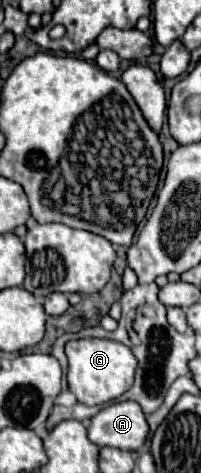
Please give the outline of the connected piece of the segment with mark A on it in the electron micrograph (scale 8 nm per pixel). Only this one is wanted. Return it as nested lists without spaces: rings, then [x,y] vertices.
[[[135,401],[111,403],[103,407],[89,427],[89,439],[99,447],[137,451],[147,439],[147,421]]]

